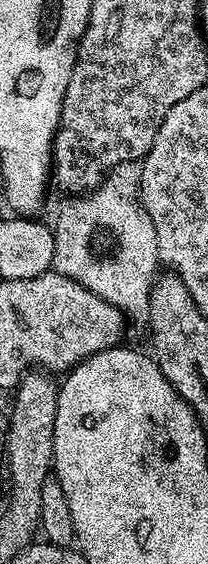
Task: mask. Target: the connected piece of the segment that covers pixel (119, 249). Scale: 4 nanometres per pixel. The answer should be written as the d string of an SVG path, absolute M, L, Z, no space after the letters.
M125 162L109 171L105 180L93 191L86 195L72 195L68 199L69 203L57 214L57 226L53 230L55 256L52 269L83 284L83 288L107 300L107 304L119 308L130 323L145 324L149 320L149 293L155 281L153 269L159 266L159 262L155 257L155 224L141 203L140 189L140 165L137 162Z

